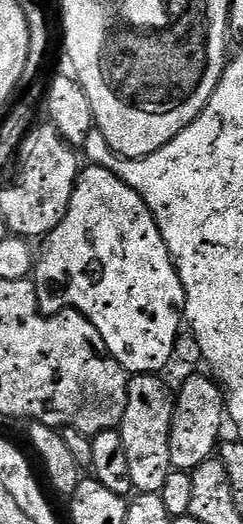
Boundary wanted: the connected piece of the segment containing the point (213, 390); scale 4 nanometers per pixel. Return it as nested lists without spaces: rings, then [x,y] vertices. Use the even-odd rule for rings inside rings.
[[[194,374],[191,378],[184,379],[182,387],[176,390],[172,428],[168,440],[170,464],[176,470],[192,472],[197,466],[204,464],[204,460],[215,457],[220,439],[223,437],[222,422],[224,426],[227,421],[226,398],[222,395],[222,387],[217,381],[203,374]]]

